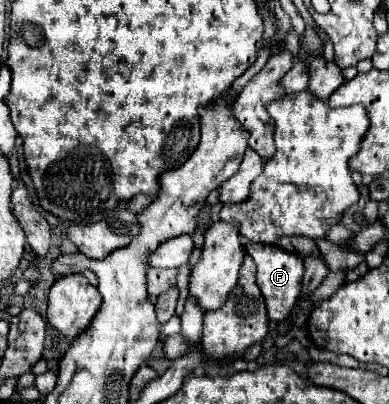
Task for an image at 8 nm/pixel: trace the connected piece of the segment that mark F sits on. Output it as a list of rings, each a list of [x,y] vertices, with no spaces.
[[[245,241],[245,249],[257,263],[257,285],[261,289],[261,295],[265,297],[269,319],[277,321],[277,323],[285,321],[289,317],[291,309],[295,307],[295,301],[301,293],[301,279],[305,273],[303,261],[297,255],[279,249],[277,245],[259,245],[253,241]]]

